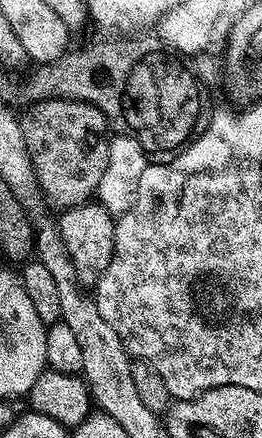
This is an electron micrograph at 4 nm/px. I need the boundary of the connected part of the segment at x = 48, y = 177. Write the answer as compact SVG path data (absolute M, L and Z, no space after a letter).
M51 99L28 106L19 120L38 190L49 196L57 211L86 204L96 194L99 179L103 179L109 162L109 141L101 133L108 134L110 128L103 111L91 103Z

